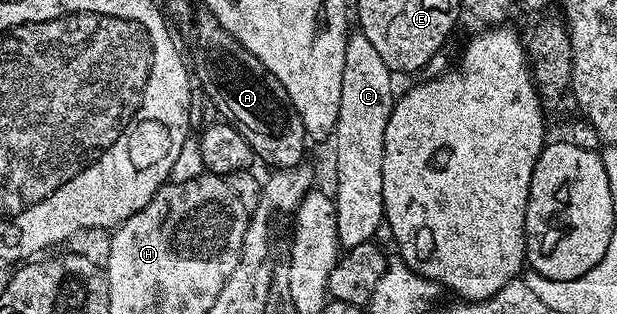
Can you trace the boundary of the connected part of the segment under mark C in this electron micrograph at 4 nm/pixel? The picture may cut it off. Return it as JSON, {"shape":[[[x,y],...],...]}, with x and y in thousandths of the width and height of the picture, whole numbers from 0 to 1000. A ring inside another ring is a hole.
{"shape":[[[583,96],[566,111],[562,166],[558,169],[554,290],[549,318],[549,369],[545,373],[545,408],[536,430],[540,452],[540,510],[543,516],[545,739],[548,780],[566,793],[580,777],[603,768],[613,726],[622,710],[624,653],[621,650],[621,446],[626,433],[627,382],[640,334],[637,299],[637,232],[626,217],[616,188],[614,166],[603,150]]]}

